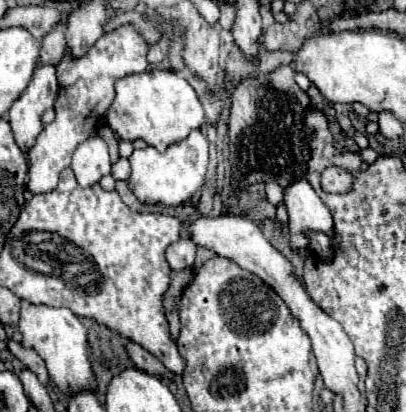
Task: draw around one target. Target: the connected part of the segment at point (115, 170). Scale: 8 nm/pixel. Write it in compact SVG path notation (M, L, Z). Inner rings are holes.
M118 159L114 165L112 165L112 177L114 179L122 179L122 181L126 181L128 177L130 177L130 163L128 163L128 159Z

